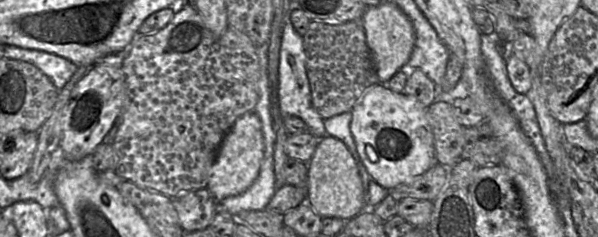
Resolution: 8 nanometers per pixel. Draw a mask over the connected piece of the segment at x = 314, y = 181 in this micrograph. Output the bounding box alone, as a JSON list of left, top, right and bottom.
[307,137,365,221]

